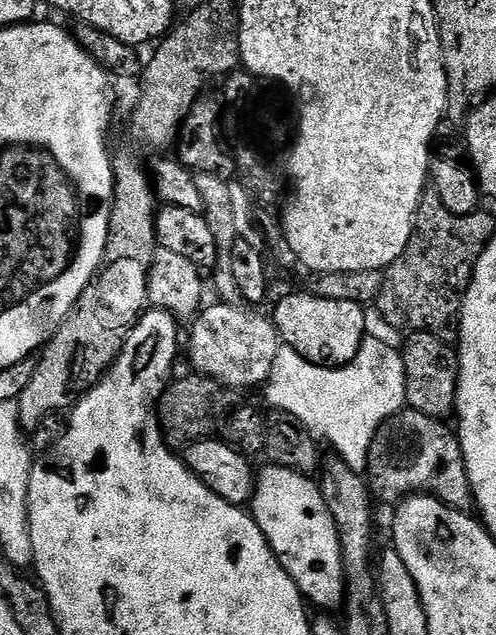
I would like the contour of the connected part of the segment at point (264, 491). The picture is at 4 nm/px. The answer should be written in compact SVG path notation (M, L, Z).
M267 462L264 465L263 469L258 469L255 478L255 493L249 501L249 514L255 519L261 534L265 534L273 554L279 559L289 578L293 578L304 601L311 606L316 604L319 610L335 610L331 608L338 604L340 607L344 603L347 577L343 575L343 555L337 526L333 522L333 514L329 514L323 492L310 475L294 472L292 468L282 468L280 464Z

